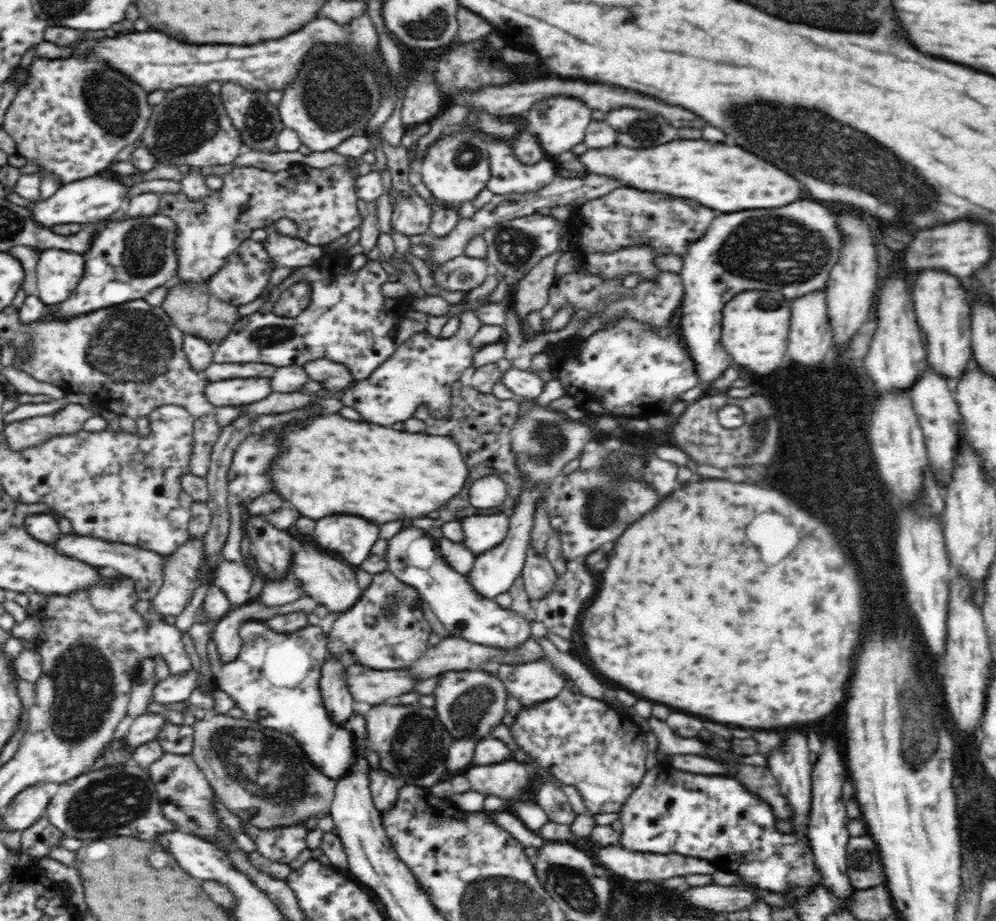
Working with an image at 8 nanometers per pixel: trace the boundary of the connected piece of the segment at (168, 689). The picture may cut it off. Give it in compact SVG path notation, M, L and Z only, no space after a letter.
M194 669L187 673L182 676L170 675L166 680L158 682L152 699L163 705L171 702L188 702L193 691L199 689L199 675Z

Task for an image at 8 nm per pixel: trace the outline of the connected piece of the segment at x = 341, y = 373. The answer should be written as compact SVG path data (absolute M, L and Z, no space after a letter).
M328 359L311 360L302 367L310 380L321 382L323 389L338 392L339 395L346 390L346 384L354 379L346 365L334 364Z

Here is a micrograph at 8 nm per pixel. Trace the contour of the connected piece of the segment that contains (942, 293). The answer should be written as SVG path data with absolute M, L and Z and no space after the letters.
M924 272L914 282L914 308L918 324L926 336L928 343L927 363L940 369L950 384L955 384L955 378L967 367L974 356L971 349L971 305L967 299L966 290L962 287L960 278L954 273L938 274Z

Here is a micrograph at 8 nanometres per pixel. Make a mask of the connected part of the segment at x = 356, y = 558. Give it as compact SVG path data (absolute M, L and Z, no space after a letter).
M332 513L316 521L313 535L328 553L336 553L357 569L371 556L379 532L376 524L364 518Z

